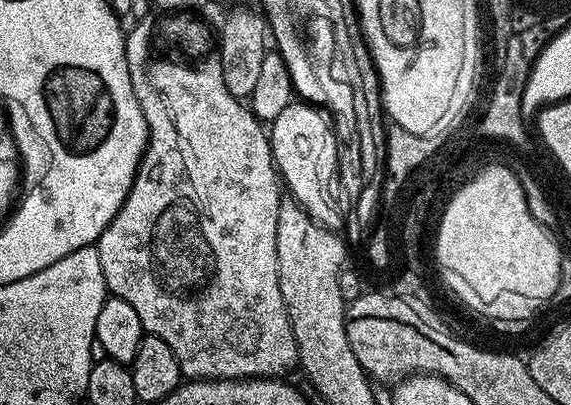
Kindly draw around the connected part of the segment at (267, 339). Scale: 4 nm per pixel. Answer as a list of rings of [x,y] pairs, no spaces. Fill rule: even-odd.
[[[139,21],[129,27],[126,36],[126,59],[128,60],[128,72],[132,80],[132,88],[134,94],[138,98],[140,108],[144,112],[144,120],[148,126],[150,140],[146,144],[146,151],[142,153],[142,162],[138,166],[138,171],[134,177],[132,188],[128,192],[128,196],[124,200],[124,204],[116,212],[116,216],[104,228],[104,232],[97,240],[98,251],[100,252],[100,268],[104,268],[104,280],[106,281],[106,289],[113,297],[120,300],[128,300],[128,304],[132,304],[132,309],[136,311],[136,316],[140,316],[140,324],[143,331],[152,336],[160,336],[160,340],[164,340],[164,344],[168,344],[168,348],[172,348],[172,352],[176,352],[176,360],[182,369],[182,377],[186,380],[205,380],[207,378],[282,378],[290,369],[298,366],[298,349],[296,348],[296,336],[292,332],[292,324],[288,320],[288,312],[284,304],[284,296],[280,296],[280,272],[278,271],[278,257],[276,256],[276,220],[278,219],[278,204],[283,201],[284,194],[280,189],[280,179],[278,171],[274,168],[274,157],[270,151],[270,140],[267,131],[264,129],[263,123],[255,118],[250,110],[249,105],[243,104],[228,92],[228,88],[224,88],[224,80],[222,79],[221,69],[214,70],[197,70],[194,66],[185,66],[182,62],[150,62],[150,44],[152,46],[152,26],[149,21]]]

